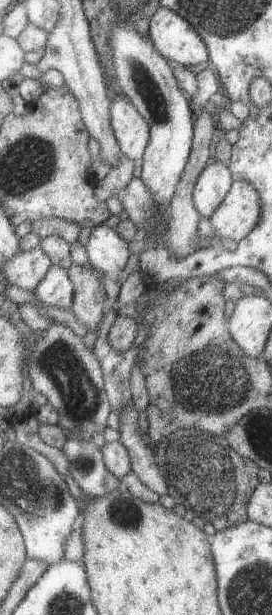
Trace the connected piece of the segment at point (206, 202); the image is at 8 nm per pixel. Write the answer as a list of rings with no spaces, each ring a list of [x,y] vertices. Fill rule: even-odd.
[[[216,160],[212,165],[206,165],[193,190],[193,201],[202,218],[210,219],[230,192],[233,183],[226,164]]]

